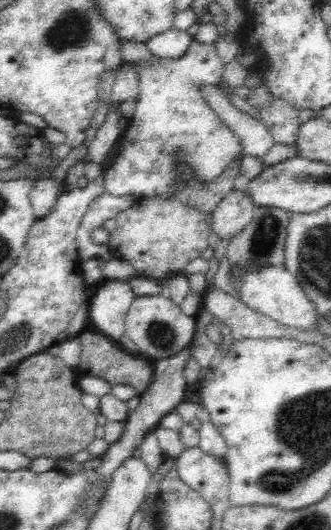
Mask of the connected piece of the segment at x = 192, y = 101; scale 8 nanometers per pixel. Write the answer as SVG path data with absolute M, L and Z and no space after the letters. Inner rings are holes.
M192 40L190 46L188 46L188 50L180 56L180 58L157 58L156 60L138 60L138 62L132 62L130 65L136 69L136 75L138 75L138 96L135 100L136 104L136 113L134 114L134 118L131 118L124 122L123 131L120 137L121 144L121 152L119 155L114 158L114 162L112 162L112 166L106 170L106 176L104 176L105 182L105 193L108 193L113 196L122 196L126 197L127 195L132 196L134 199L138 198L151 198L151 197L169 197L175 198L175 186L176 180L179 174L179 169L183 165L190 165L192 167L192 171L194 171L194 175L196 175L196 179L212 180L217 178L220 174L223 174L224 170L228 168L230 162L233 162L237 157L244 156L243 149L239 139L233 131L222 123L220 117L209 107L210 102L203 95L203 91L201 88L204 85L214 85L219 86L222 84L223 72L225 71L226 62L222 62L221 56L216 50L214 43L210 44L202 44L201 42L196 42Z

